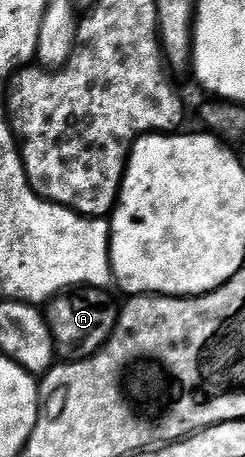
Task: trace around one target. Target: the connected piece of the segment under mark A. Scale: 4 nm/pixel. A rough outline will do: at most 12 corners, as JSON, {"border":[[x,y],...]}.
{"border":[[103,289],[51,299],[46,320],[61,358],[94,356],[116,329]]}

